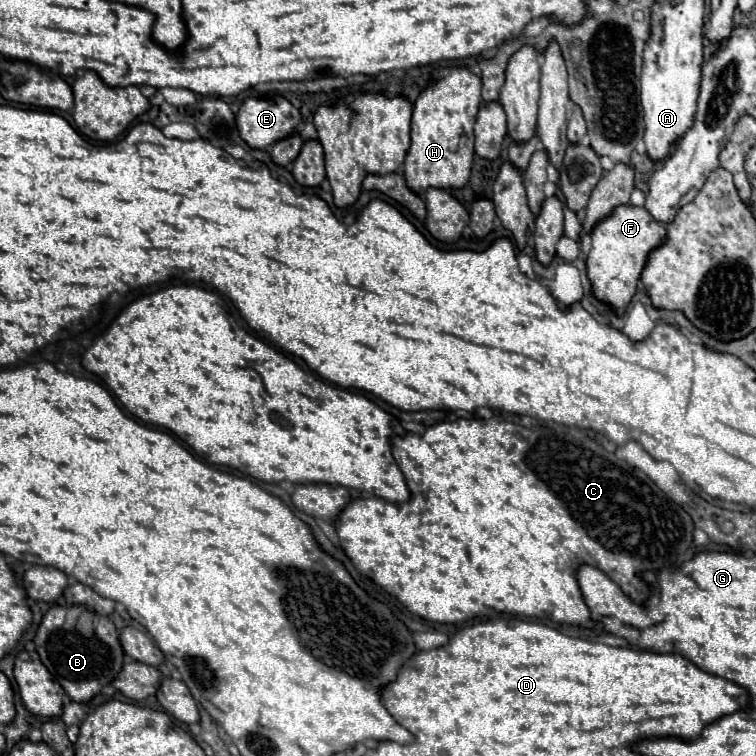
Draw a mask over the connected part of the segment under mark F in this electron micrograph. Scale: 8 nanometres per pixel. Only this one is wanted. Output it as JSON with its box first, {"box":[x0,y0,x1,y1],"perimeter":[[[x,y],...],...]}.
{"box":[587,205,665,315],"perimeter":[[[619,205],[591,231],[591,251],[587,255],[587,275],[597,299],[609,303],[617,315],[623,315],[635,295],[639,275],[645,267],[649,251],[665,239],[665,223],[651,219],[645,207]]]}

